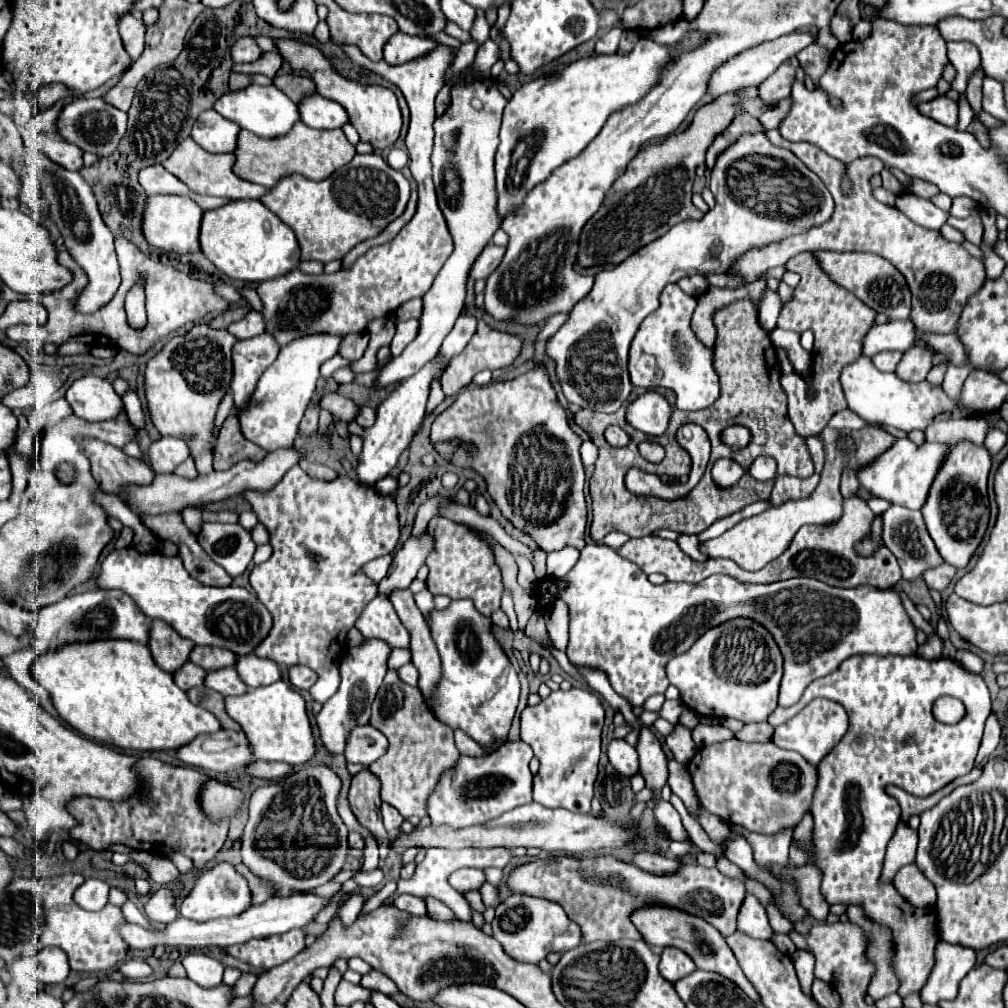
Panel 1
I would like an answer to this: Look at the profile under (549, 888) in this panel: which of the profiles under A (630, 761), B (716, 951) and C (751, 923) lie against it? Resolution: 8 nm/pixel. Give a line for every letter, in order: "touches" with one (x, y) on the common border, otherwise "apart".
A: apart
B: touches (677, 908)
C: touches (739, 911)

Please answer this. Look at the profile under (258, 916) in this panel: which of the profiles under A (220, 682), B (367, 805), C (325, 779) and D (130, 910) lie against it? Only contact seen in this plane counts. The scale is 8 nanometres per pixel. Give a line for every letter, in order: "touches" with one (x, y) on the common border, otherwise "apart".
A: apart
B: apart
C: touches (289, 895)
D: touches (141, 927)

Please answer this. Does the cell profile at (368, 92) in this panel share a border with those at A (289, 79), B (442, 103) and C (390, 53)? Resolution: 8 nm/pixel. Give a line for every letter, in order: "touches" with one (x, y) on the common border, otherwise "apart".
A: touches (314, 85)
B: apart
C: apart

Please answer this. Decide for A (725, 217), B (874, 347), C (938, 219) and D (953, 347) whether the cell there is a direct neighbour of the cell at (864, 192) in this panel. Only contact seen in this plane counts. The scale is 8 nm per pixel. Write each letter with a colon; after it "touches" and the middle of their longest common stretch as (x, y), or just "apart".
A: touches (784, 237)
B: touches (913, 324)
C: touches (913, 220)
D: touches (936, 334)

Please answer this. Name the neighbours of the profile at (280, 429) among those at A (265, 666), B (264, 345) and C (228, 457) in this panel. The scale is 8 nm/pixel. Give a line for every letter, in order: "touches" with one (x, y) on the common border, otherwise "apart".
A: apart
B: touches (259, 379)
C: touches (245, 436)

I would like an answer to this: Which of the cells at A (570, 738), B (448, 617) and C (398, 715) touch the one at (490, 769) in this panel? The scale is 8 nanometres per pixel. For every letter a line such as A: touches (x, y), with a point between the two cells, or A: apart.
A: touches (529, 746)
B: touches (497, 749)
C: touches (436, 786)

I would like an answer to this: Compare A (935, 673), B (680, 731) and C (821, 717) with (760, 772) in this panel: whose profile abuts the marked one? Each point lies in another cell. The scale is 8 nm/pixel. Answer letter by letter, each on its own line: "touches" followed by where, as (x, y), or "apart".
A: touches (815, 788)
B: touches (692, 756)
C: touches (794, 750)

